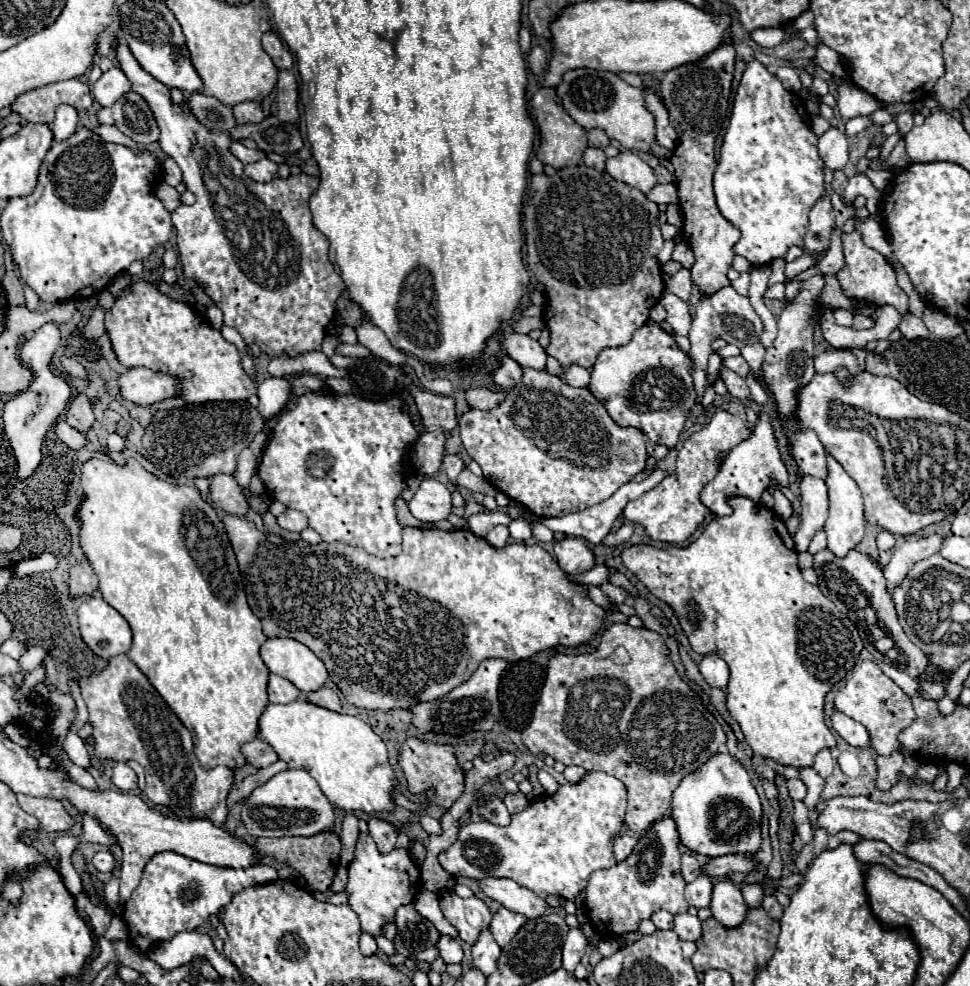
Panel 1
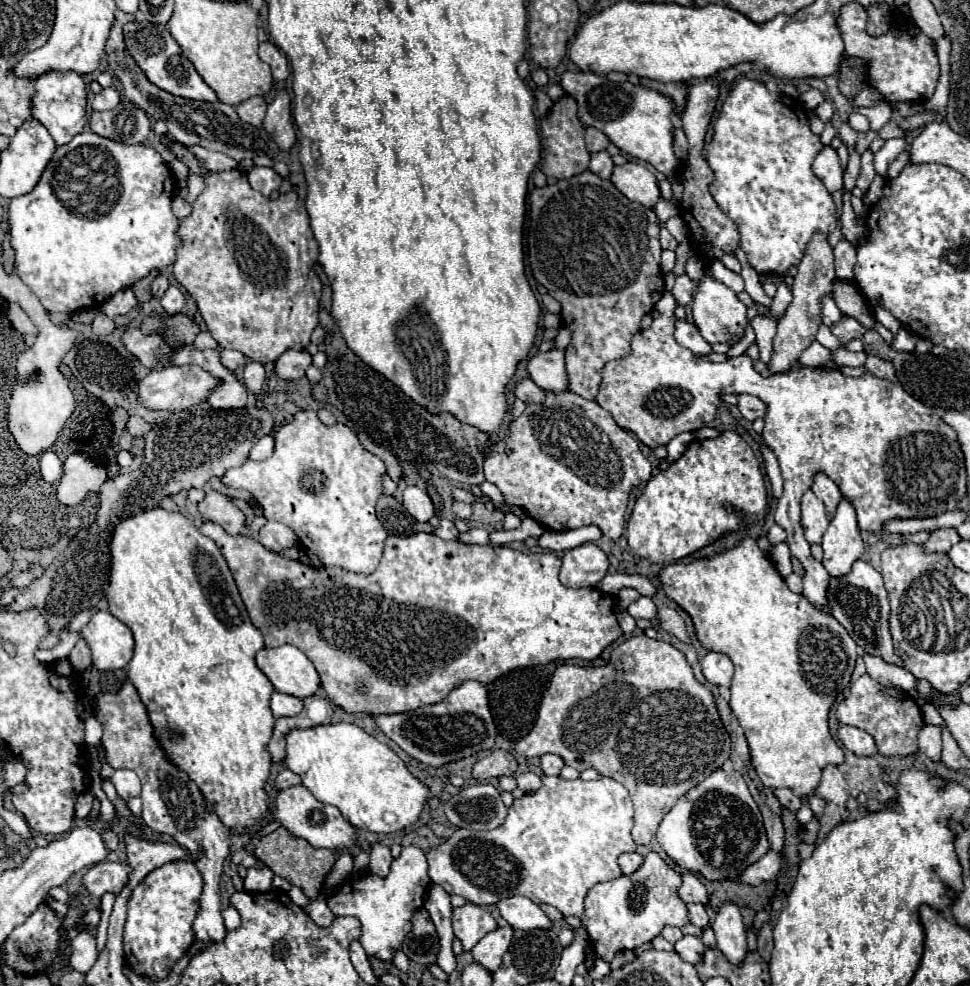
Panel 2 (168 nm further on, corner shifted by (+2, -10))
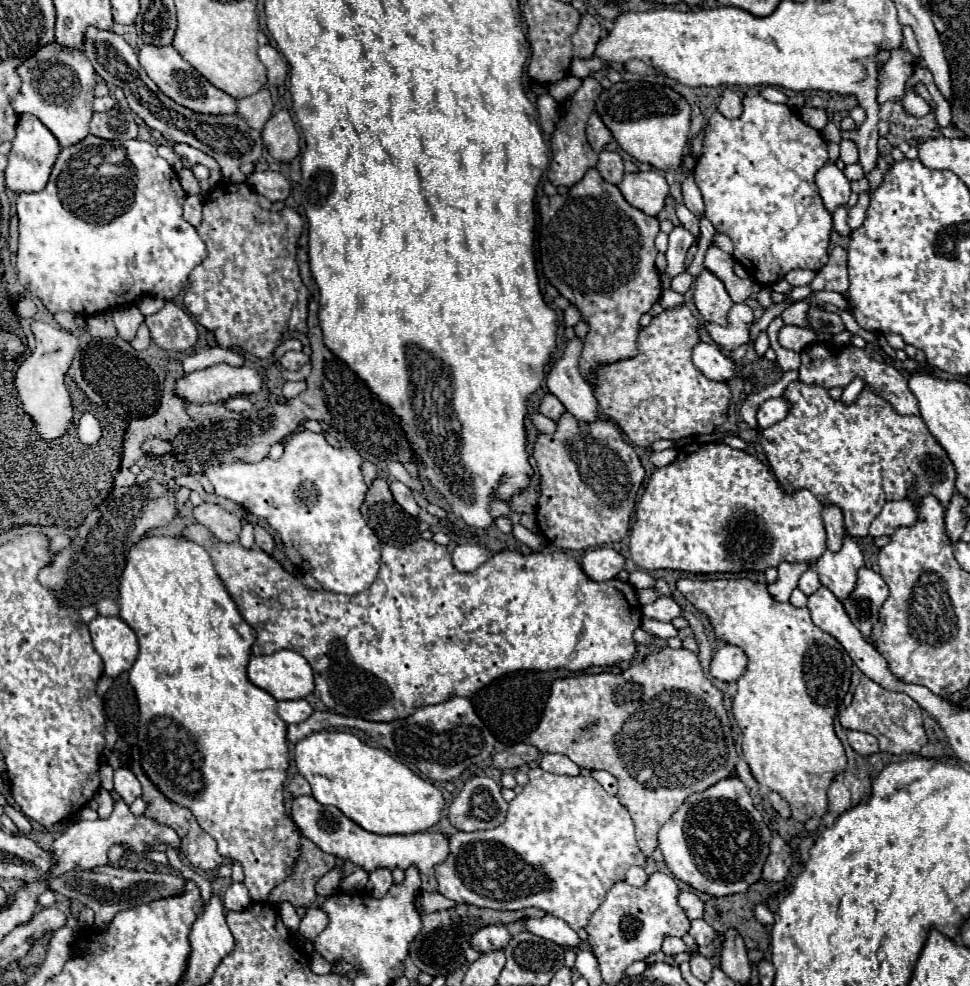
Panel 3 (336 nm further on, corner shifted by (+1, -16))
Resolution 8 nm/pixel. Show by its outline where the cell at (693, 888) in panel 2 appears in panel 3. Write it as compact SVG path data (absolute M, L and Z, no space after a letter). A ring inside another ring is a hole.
M690 890L680 892L678 900L680 900L680 906L682 906L682 910L686 912L686 916L688 916L690 920L702 918L702 912L704 912L704 902L702 902L702 900L700 900L694 892L690 892Z

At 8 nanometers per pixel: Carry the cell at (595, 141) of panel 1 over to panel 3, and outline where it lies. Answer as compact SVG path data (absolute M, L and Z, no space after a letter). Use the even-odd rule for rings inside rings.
M592 114L588 120L586 136L588 136L588 142L596 154L600 154L606 148L606 144L612 142L612 134L608 132L608 128L602 124L600 116L596 116L596 114Z

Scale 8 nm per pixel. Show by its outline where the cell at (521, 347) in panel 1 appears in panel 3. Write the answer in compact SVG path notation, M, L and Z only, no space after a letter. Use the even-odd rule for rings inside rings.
M578 338L570 340L560 360L552 364L552 370L546 376L546 388L578 420L592 422L598 418L598 404L592 388L578 372L580 352L582 352L582 342Z

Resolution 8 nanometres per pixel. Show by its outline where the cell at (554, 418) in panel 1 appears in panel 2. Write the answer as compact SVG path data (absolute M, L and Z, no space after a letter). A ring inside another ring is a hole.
M571 392L545 394L547 400L543 404L529 404L525 412L511 422L511 436L507 440L485 450L485 478L503 492L509 506L527 510L545 530L573 530L595 524L605 538L617 540L625 528L625 508L631 488L651 478L651 464L641 454L639 442L595 400L585 400Z

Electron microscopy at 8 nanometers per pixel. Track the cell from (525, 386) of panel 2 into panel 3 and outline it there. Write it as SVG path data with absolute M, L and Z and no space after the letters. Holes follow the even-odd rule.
M544 394L542 400L540 400L538 410L540 410L546 418L556 420L556 418L560 418L560 414L564 414L566 408L562 406L562 402L560 402L556 396L552 396L552 394Z

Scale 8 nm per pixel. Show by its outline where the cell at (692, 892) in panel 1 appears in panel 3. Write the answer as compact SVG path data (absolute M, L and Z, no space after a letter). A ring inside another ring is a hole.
M692 920L692 928L690 928L690 936L698 942L698 946L706 946L714 940L714 928L706 922L706 920Z

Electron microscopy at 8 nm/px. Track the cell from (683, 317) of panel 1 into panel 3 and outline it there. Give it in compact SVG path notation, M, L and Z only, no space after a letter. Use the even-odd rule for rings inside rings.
M698 342L692 348L692 362L706 378L716 382L728 382L736 376L732 360L726 354L722 354L720 348L716 348L716 344Z

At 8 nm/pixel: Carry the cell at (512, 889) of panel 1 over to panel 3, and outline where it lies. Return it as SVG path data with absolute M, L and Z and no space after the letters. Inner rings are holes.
M546 914L544 918L522 918L524 926L528 932L544 938L544 940L552 940L564 948L576 948L580 944L578 934L560 918Z

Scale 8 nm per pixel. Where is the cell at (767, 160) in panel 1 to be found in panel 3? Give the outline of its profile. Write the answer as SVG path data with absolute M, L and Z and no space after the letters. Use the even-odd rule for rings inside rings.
M754 94L744 96L744 112L740 118L730 120L718 110L710 116L704 130L702 154L694 168L694 178L706 206L704 216L712 222L716 232L730 236L734 242L734 258L754 280L762 282L762 286L772 286L790 270L802 268L818 272L828 262L830 232L834 224L814 184L814 174L826 162L828 150L822 134L804 124L798 112L786 104L774 104Z

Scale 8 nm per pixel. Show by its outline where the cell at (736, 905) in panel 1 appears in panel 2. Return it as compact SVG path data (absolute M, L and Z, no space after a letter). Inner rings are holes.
M723 904L711 924L717 936L717 948L731 964L741 964L747 954L747 932L741 912L735 904Z

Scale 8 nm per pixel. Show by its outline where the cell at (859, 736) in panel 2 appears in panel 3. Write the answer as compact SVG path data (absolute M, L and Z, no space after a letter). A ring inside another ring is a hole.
M856 730L848 732L848 744L862 756L878 752L878 740L866 732L856 732Z

